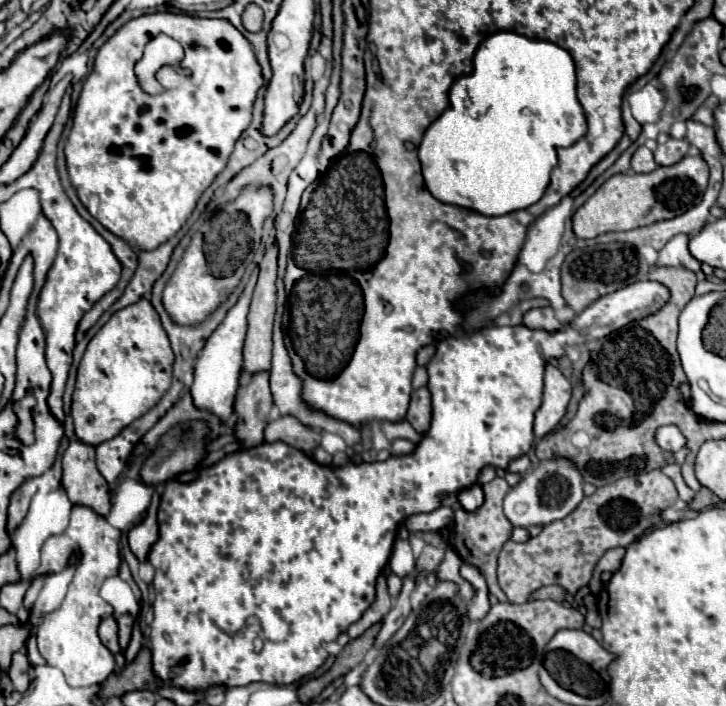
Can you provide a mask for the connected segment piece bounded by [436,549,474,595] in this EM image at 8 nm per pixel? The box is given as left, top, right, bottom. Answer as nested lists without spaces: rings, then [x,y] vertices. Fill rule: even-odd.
[[[448,549],[446,555],[444,555],[444,559],[442,559],[442,563],[436,569],[436,577],[438,577],[438,581],[452,581],[452,583],[456,583],[460,587],[460,595],[474,595],[472,585],[468,581],[464,581],[460,577],[460,573],[458,573],[460,563],[462,561],[456,555],[456,551],[454,549]]]

